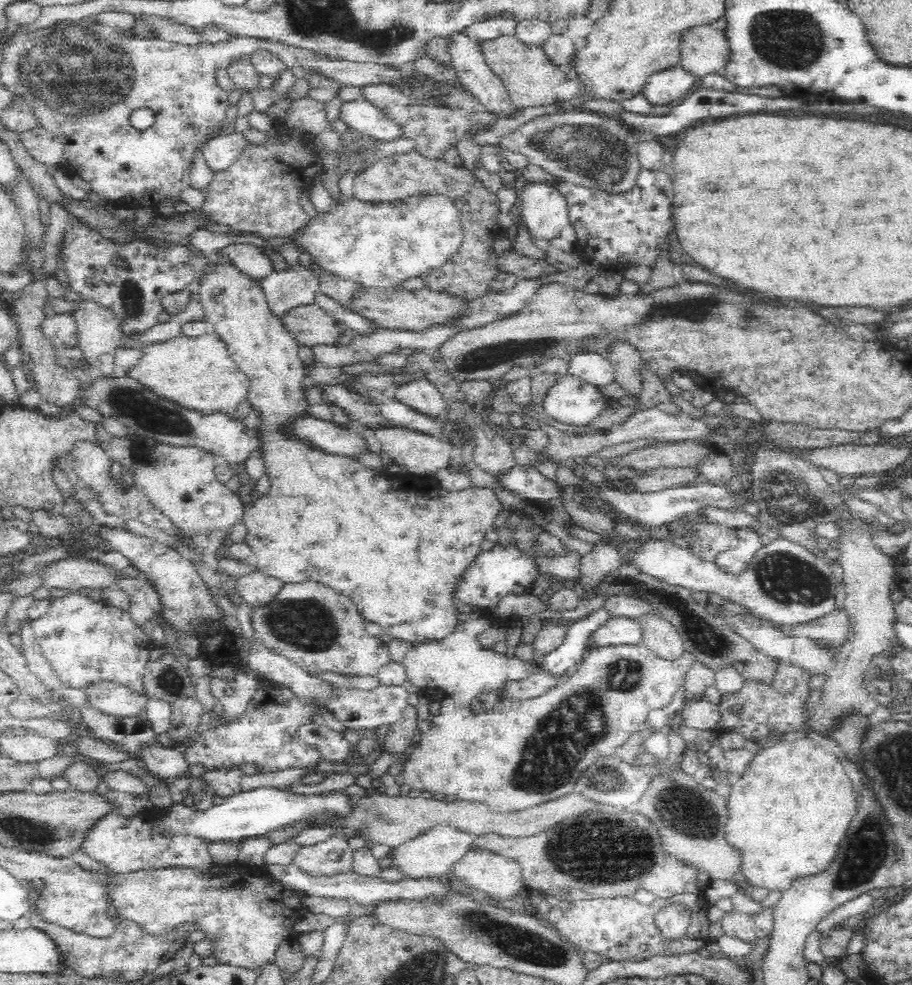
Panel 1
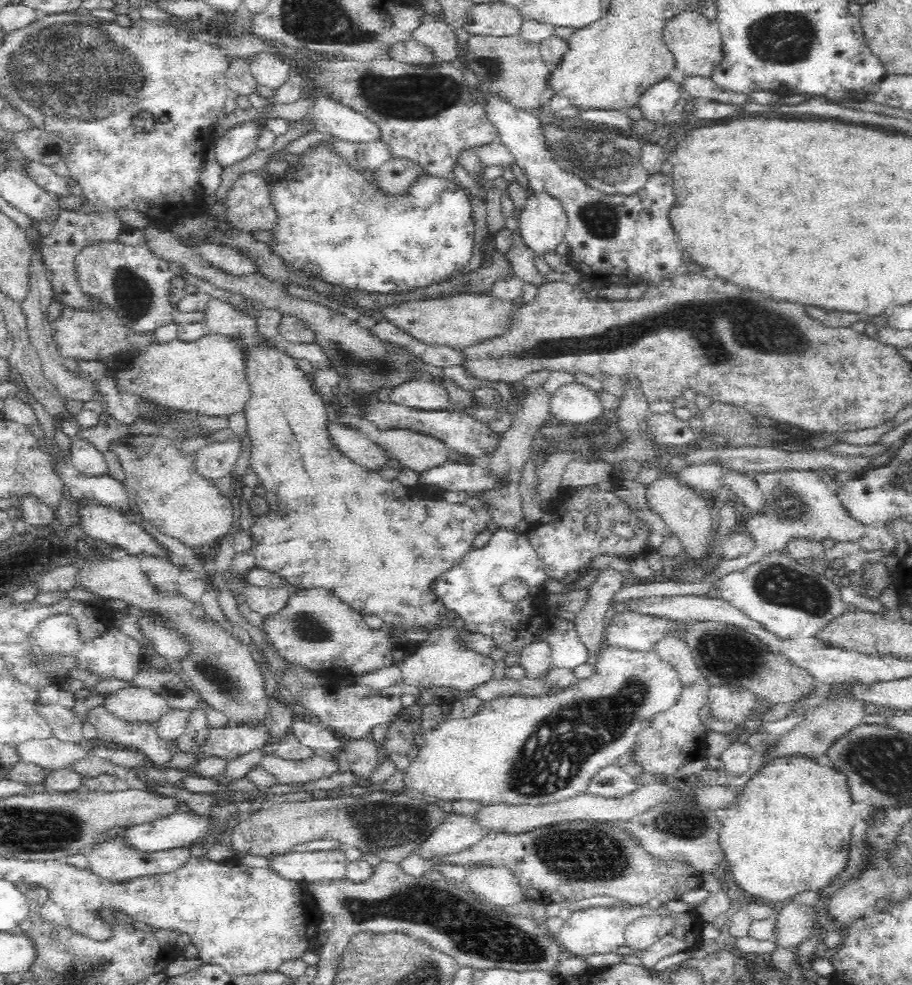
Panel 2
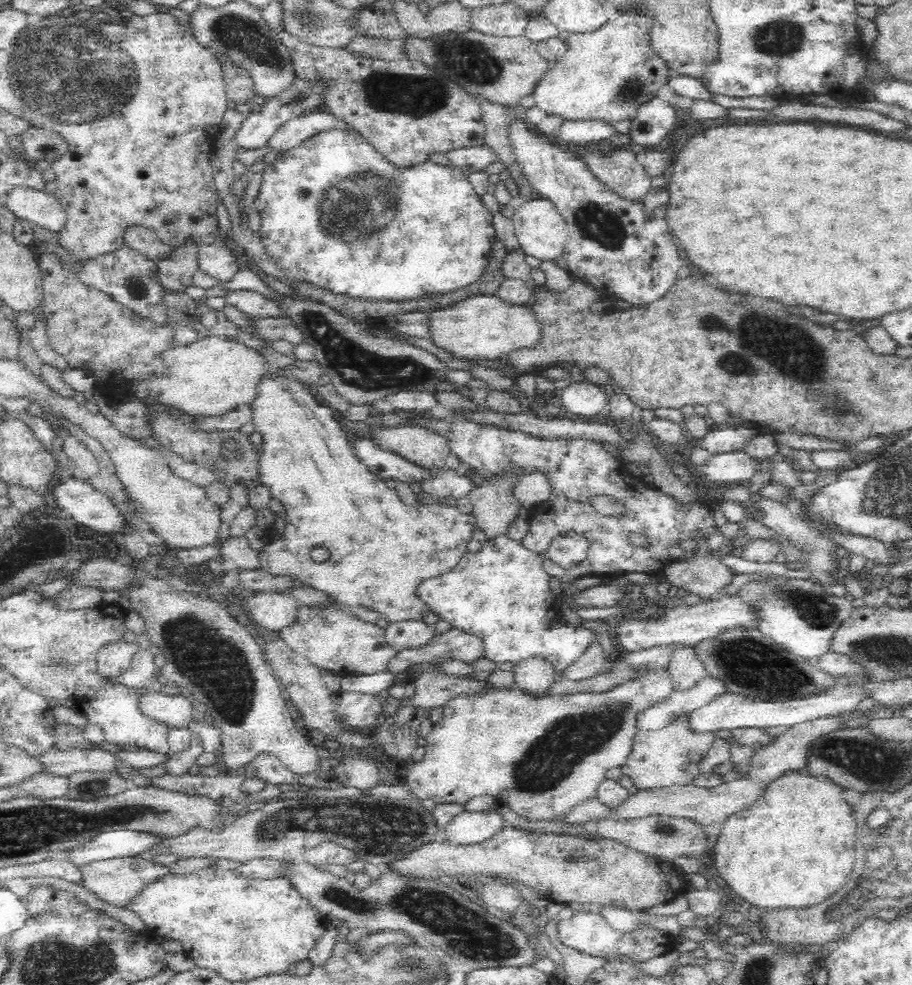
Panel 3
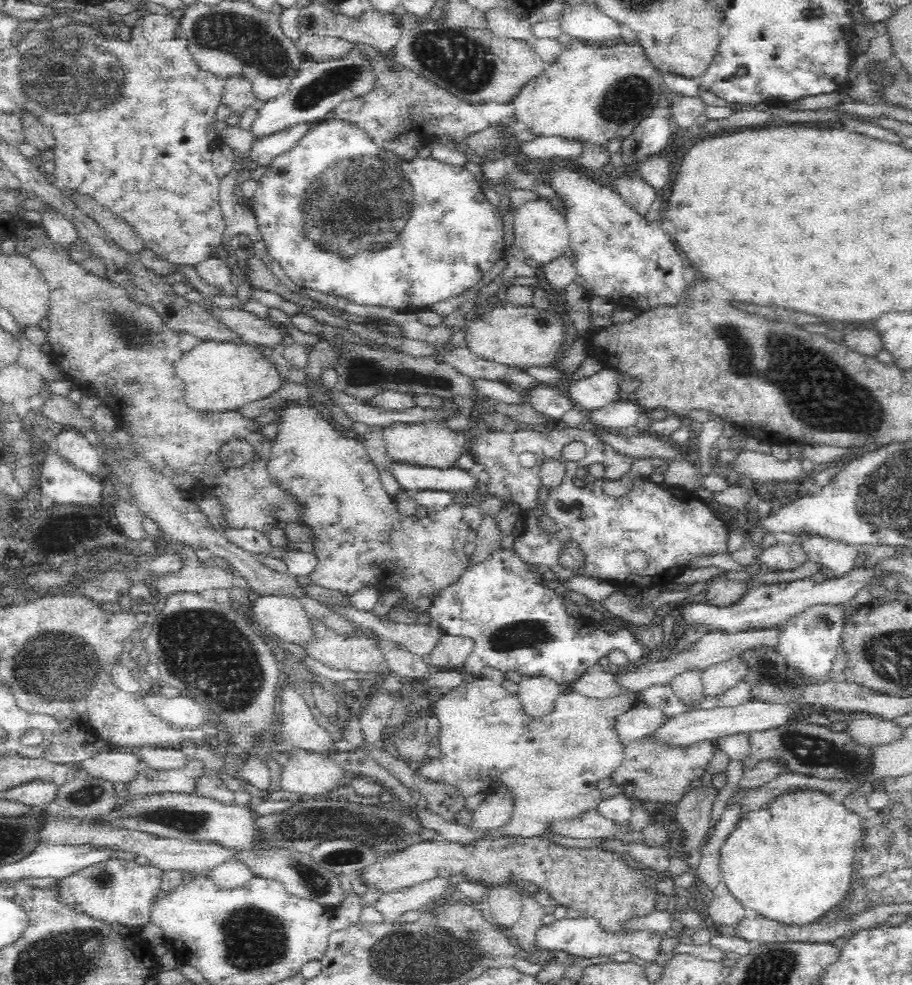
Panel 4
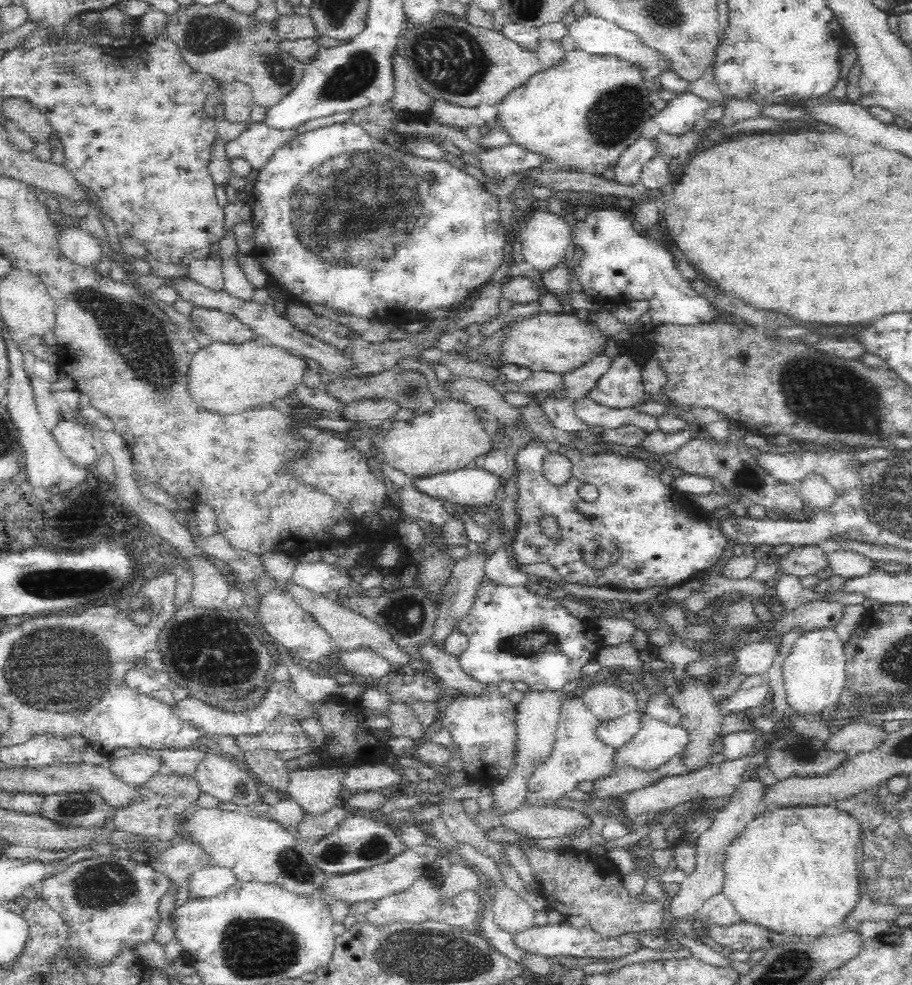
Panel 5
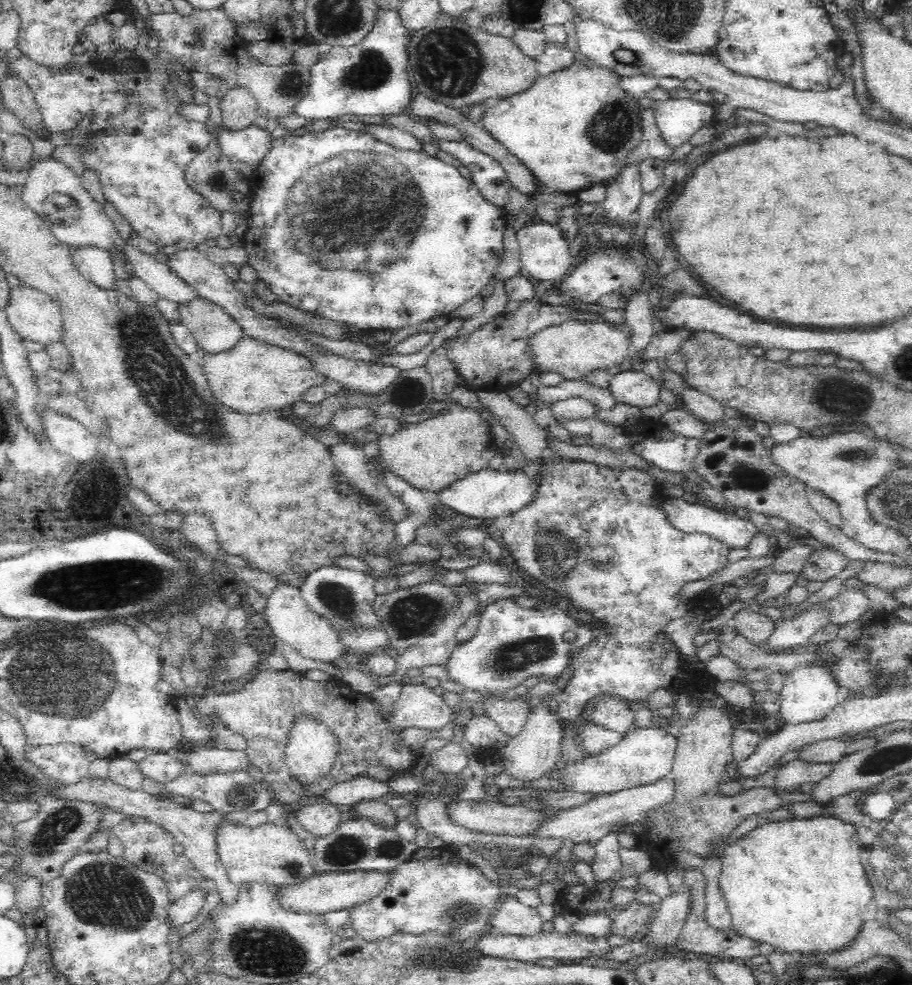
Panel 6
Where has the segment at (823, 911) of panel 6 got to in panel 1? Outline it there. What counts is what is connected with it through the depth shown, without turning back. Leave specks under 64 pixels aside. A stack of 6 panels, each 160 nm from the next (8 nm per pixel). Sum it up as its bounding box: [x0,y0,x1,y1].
[725,734,857,892]

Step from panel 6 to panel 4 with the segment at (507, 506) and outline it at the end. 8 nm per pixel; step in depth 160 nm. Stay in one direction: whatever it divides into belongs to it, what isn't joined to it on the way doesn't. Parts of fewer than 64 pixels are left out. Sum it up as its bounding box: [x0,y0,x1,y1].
[385,460,477,497]

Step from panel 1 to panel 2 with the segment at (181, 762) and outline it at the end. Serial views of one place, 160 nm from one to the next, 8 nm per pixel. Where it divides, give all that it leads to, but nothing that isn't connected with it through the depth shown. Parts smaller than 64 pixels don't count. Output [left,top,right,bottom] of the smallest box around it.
[92,706,172,768]

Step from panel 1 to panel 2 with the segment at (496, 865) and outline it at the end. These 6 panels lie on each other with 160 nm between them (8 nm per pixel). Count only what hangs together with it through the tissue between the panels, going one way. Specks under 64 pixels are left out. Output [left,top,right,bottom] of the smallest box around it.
[463,866,526,906]

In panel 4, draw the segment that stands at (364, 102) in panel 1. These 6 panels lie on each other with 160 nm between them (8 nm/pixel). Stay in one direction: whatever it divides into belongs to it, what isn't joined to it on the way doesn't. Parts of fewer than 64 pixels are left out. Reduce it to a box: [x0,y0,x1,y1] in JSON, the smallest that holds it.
[250,122,316,166]

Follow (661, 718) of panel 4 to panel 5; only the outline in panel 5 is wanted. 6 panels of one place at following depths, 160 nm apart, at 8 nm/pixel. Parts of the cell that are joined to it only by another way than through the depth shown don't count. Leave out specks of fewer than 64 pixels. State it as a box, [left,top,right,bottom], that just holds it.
[597,712,643,750]

